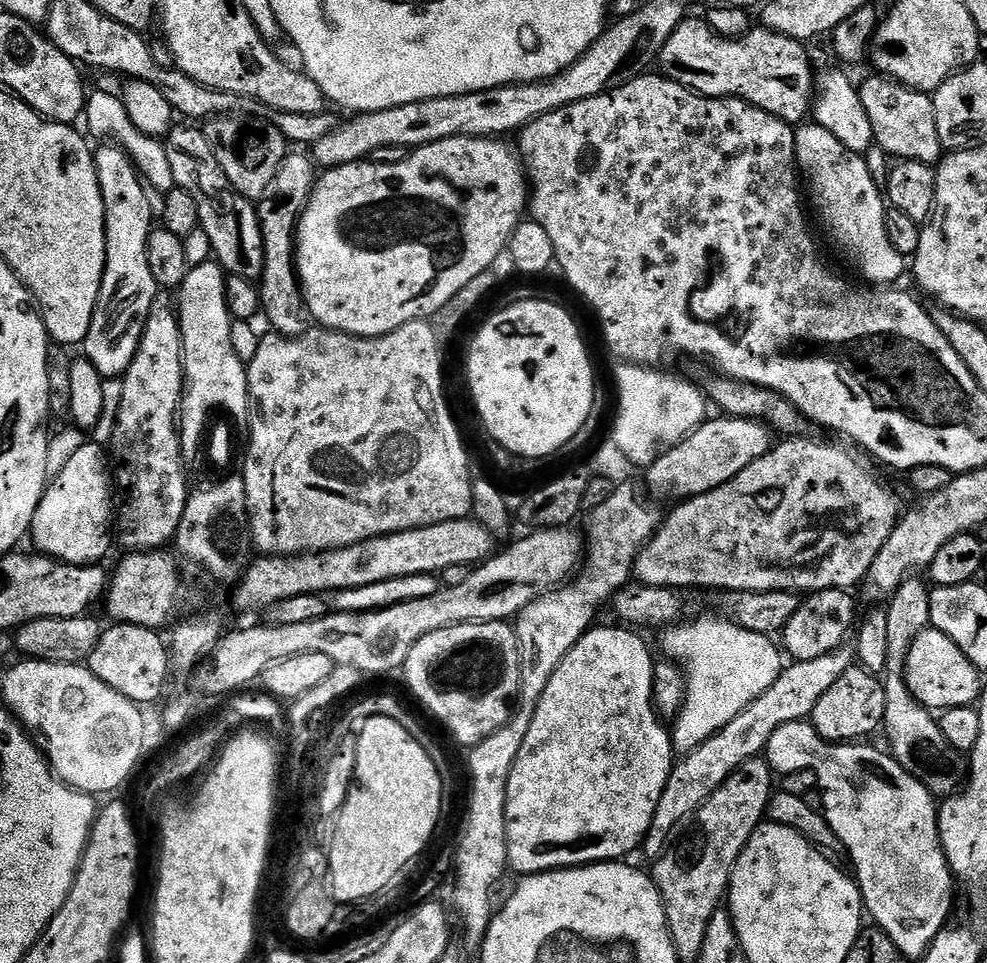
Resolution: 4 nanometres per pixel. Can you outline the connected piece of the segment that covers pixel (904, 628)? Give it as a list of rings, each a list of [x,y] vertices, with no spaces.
[[[911,580],[904,583],[895,593],[894,599],[886,608],[888,622],[888,656],[886,658],[886,673],[883,679],[885,710],[881,731],[889,744],[888,750],[892,757],[904,768],[910,762],[904,757],[900,744],[929,744],[934,752],[947,751],[949,742],[947,731],[932,718],[933,711],[917,702],[913,692],[908,688],[905,680],[905,666],[908,664],[910,646],[917,640],[918,635],[930,626],[930,590],[928,586]]]

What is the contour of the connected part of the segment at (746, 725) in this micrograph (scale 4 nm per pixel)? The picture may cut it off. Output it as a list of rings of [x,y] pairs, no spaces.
[[[841,646],[835,652],[822,658],[792,662],[785,667],[784,673],[766,690],[761,697],[742,710],[740,714],[719,732],[714,733],[704,744],[698,745],[673,767],[668,785],[664,788],[662,798],[656,807],[656,817],[648,835],[644,837],[642,852],[657,858],[665,852],[668,835],[683,822],[687,816],[695,817],[700,807],[706,803],[748,760],[759,757],[765,751],[770,736],[784,723],[795,720],[808,720],[814,706],[818,706],[818,698],[838,682],[838,678],[854,664],[853,649]]]

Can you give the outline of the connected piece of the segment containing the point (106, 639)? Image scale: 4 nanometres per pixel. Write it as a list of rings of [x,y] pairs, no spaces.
[[[133,624],[127,625],[126,629],[116,630],[101,638],[96,648],[91,649],[88,656],[88,666],[98,678],[104,681],[108,686],[122,693],[123,696],[130,699],[139,706],[152,704],[165,695],[170,677],[169,677],[169,656],[168,647],[159,631],[152,628],[136,627]]]

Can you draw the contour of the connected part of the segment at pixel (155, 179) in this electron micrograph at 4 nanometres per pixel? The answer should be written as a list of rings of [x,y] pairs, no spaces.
[[[91,91],[87,97],[84,124],[88,126],[89,137],[96,140],[108,140],[110,138],[118,140],[123,147],[123,153],[131,158],[132,163],[137,169],[143,183],[149,190],[148,196],[150,206],[152,206],[153,216],[156,220],[164,220],[168,216],[169,202],[167,194],[176,188],[174,182],[174,168],[172,162],[164,150],[164,144],[155,138],[142,135],[140,130],[132,124],[126,108],[127,103],[104,91]]]

